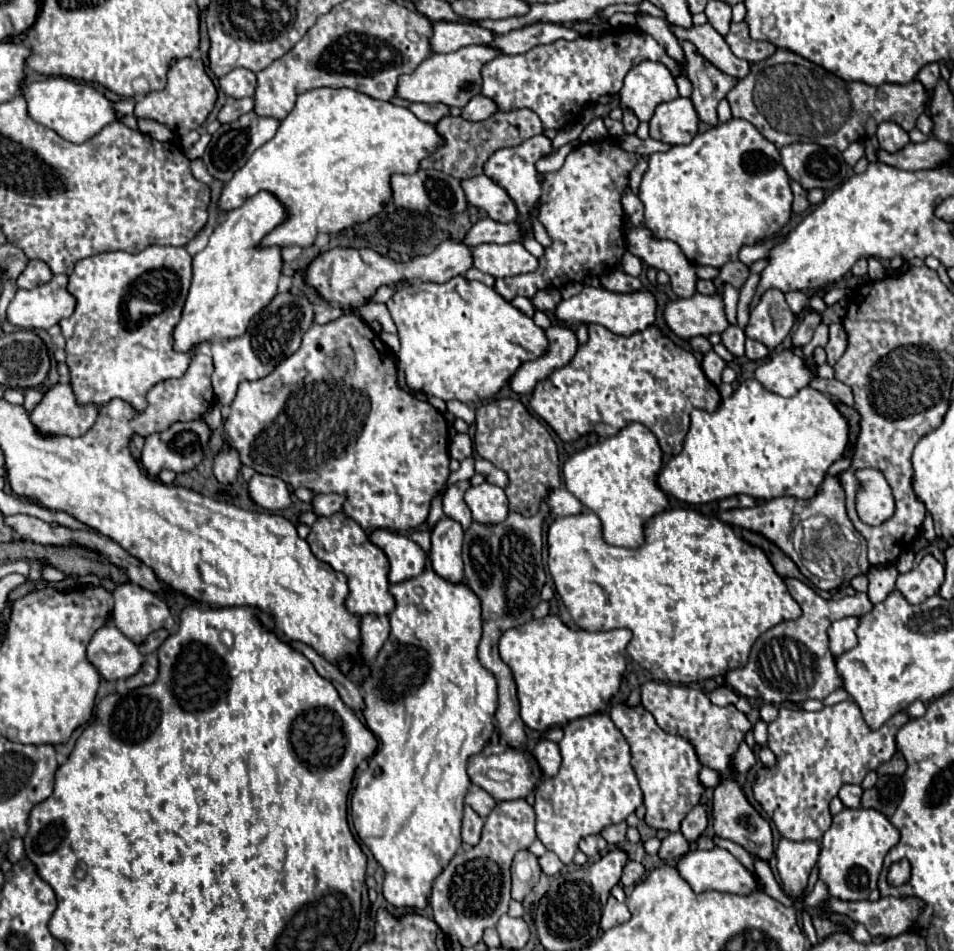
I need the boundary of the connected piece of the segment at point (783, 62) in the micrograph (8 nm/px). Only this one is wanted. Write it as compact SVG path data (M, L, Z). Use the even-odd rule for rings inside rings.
M779 48L771 58L755 62L747 78L739 80L737 86L727 94L727 102L731 104L733 118L743 118L751 122L763 138L773 142L777 148L783 148L793 142L815 142L823 146L835 146L837 150L845 150L853 140L865 140L875 134L877 126L885 120L893 120L901 124L907 132L915 128L915 120L925 112L927 92L921 82L909 84L881 84L869 86L865 82L845 82L825 68L809 62L807 58Z

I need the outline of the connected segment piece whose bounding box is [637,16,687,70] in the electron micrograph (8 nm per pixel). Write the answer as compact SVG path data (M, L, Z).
M641 16L641 18L637 18L637 24L643 32L651 34L667 50L667 54L671 54L671 58L675 58L675 62L683 62L683 70L687 68L687 62L685 62L683 50L679 46L679 40L675 38L675 34L671 34L671 28L669 28L667 20L657 18L657 16Z

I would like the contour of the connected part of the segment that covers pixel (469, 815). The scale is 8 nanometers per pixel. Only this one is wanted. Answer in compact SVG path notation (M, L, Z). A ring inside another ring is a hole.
M465 804L465 812L463 812L463 826L461 826L461 836L467 844L477 844L481 838L481 828L483 828L483 818L479 814L475 814L475 810Z

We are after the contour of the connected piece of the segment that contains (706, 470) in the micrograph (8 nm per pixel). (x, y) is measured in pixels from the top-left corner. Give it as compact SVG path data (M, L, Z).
M745 380L731 398L719 404L715 414L693 410L691 428L685 438L683 452L679 456L673 456L663 466L657 482L663 492L673 494L687 504L707 504L737 494L747 494L759 500L781 496L815 498L815 494L819 492L819 482L823 482L823 478L827 476L829 466L843 456L847 442L849 422L827 394L805 386L803 390L799 390L799 394L783 398L765 390L757 380Z

